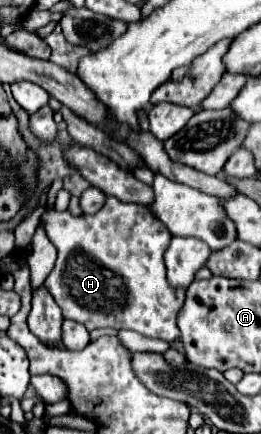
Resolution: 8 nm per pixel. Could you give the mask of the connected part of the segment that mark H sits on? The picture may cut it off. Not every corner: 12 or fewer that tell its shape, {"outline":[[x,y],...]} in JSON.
{"outline":[[108,197],[44,211],[64,319],[168,343],[186,289],[170,231]]}

